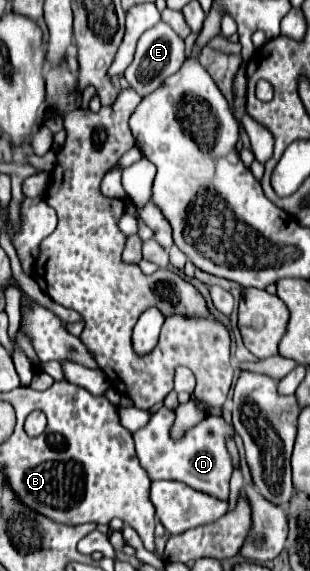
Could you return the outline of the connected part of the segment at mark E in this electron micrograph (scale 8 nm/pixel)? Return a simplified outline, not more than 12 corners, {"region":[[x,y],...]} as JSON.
{"region":[[159,22],[123,76],[139,96],[183,66],[183,40]]}

